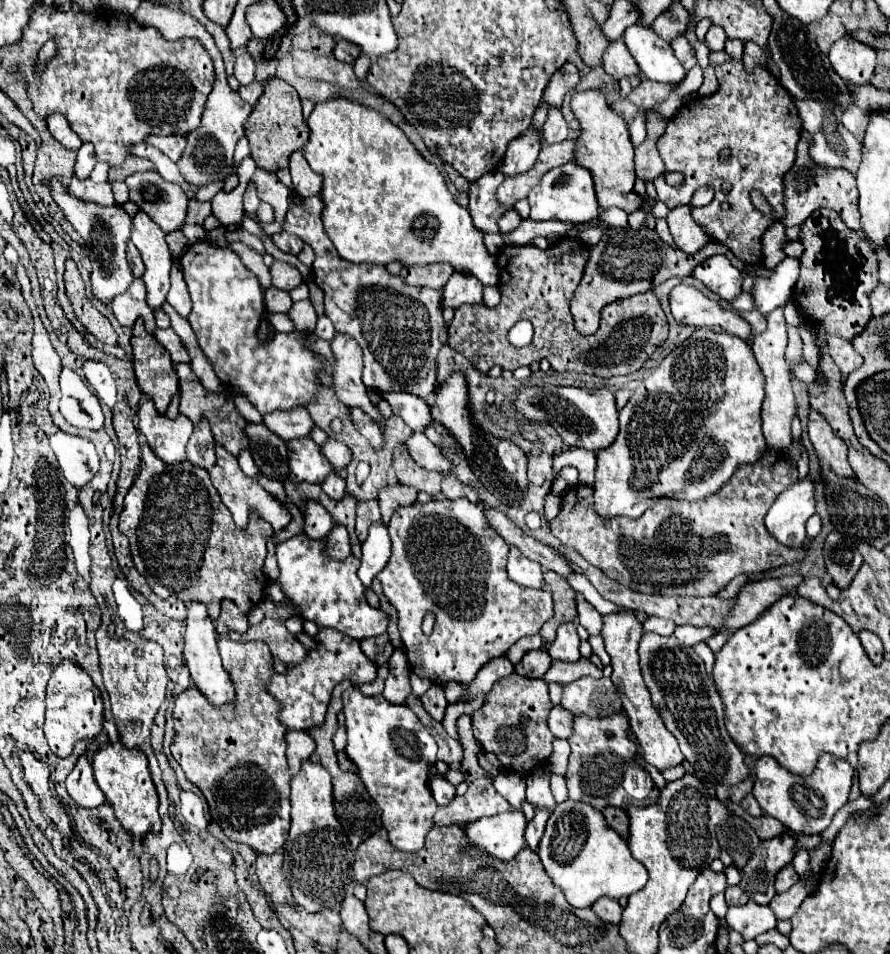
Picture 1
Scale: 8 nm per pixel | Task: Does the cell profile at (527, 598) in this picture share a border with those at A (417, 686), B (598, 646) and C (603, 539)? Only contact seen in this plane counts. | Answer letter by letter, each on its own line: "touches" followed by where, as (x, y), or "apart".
A: touches (421, 678)
B: apart
C: apart

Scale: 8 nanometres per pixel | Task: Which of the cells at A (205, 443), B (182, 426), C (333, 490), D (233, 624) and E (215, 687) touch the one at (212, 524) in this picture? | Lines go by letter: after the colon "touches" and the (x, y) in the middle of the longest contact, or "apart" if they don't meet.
A: touches (196, 465)
B: touches (160, 459)
C: apart
D: touches (232, 602)
E: touches (204, 606)

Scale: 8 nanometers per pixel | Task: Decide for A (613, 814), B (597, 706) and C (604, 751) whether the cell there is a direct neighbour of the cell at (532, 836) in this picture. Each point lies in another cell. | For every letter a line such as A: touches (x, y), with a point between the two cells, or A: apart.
A: apart
B: apart
C: apart

